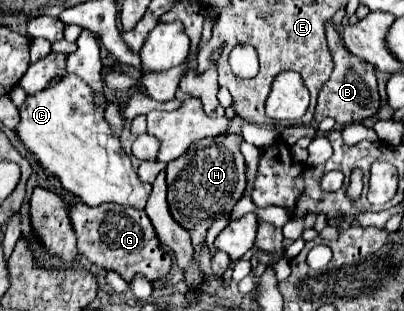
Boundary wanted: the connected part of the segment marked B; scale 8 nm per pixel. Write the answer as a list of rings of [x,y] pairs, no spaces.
[[[327,20],[327,24],[325,24],[325,38],[327,38],[327,46],[331,50],[335,66],[333,66],[331,78],[319,92],[319,100],[317,100],[317,108],[315,108],[315,122],[321,122],[323,118],[329,116],[339,126],[347,126],[347,124],[357,124],[357,122],[361,124],[363,120],[373,118],[381,106],[375,68],[345,50],[339,32],[333,26],[333,20]]]

